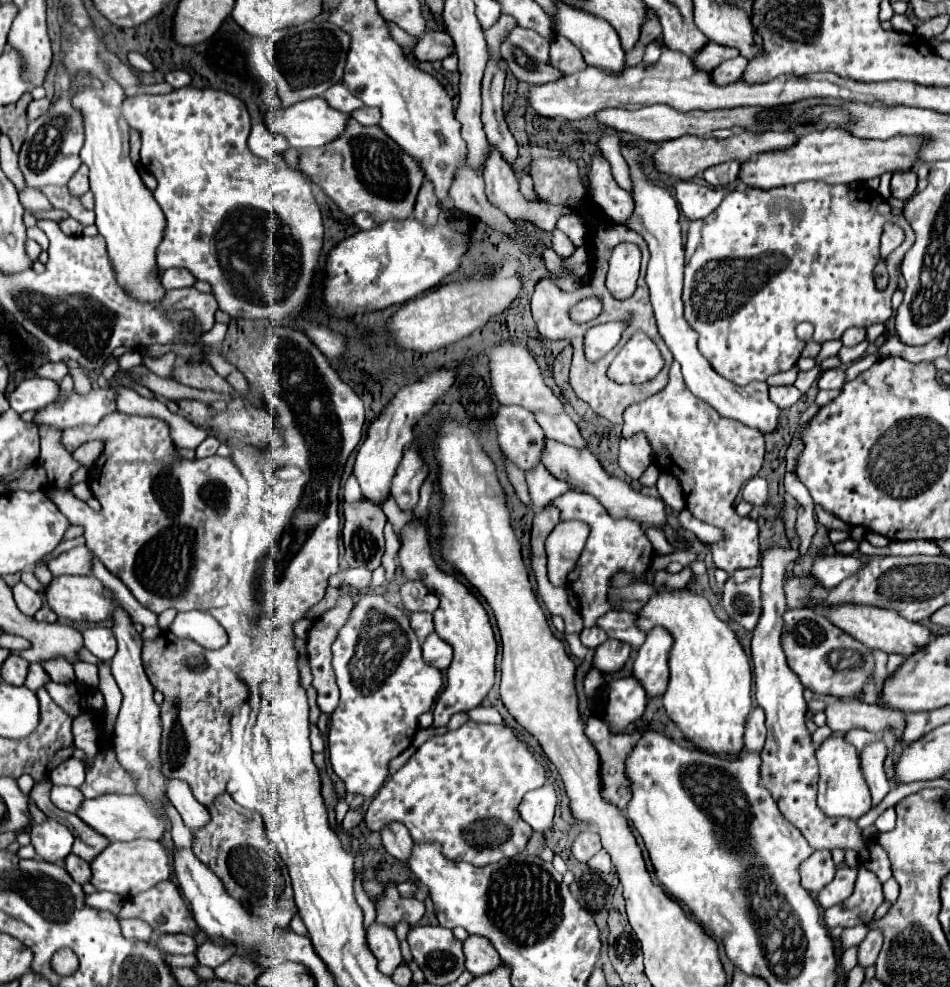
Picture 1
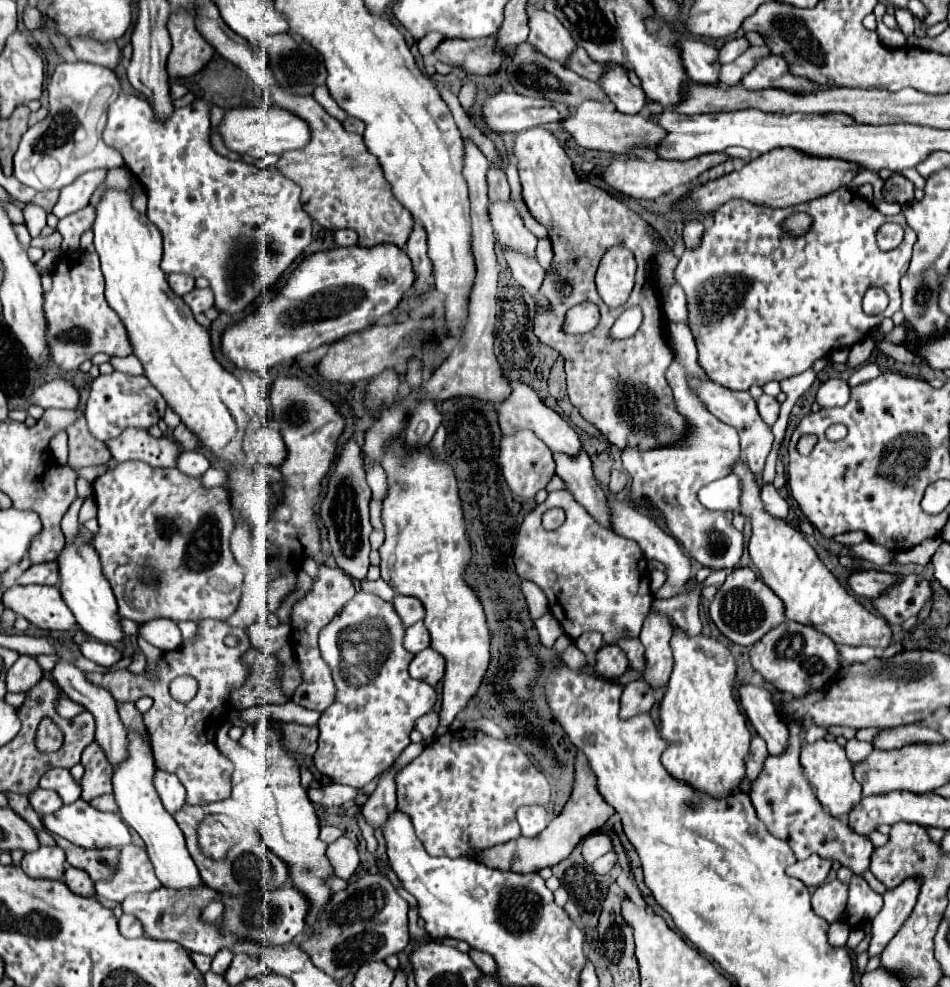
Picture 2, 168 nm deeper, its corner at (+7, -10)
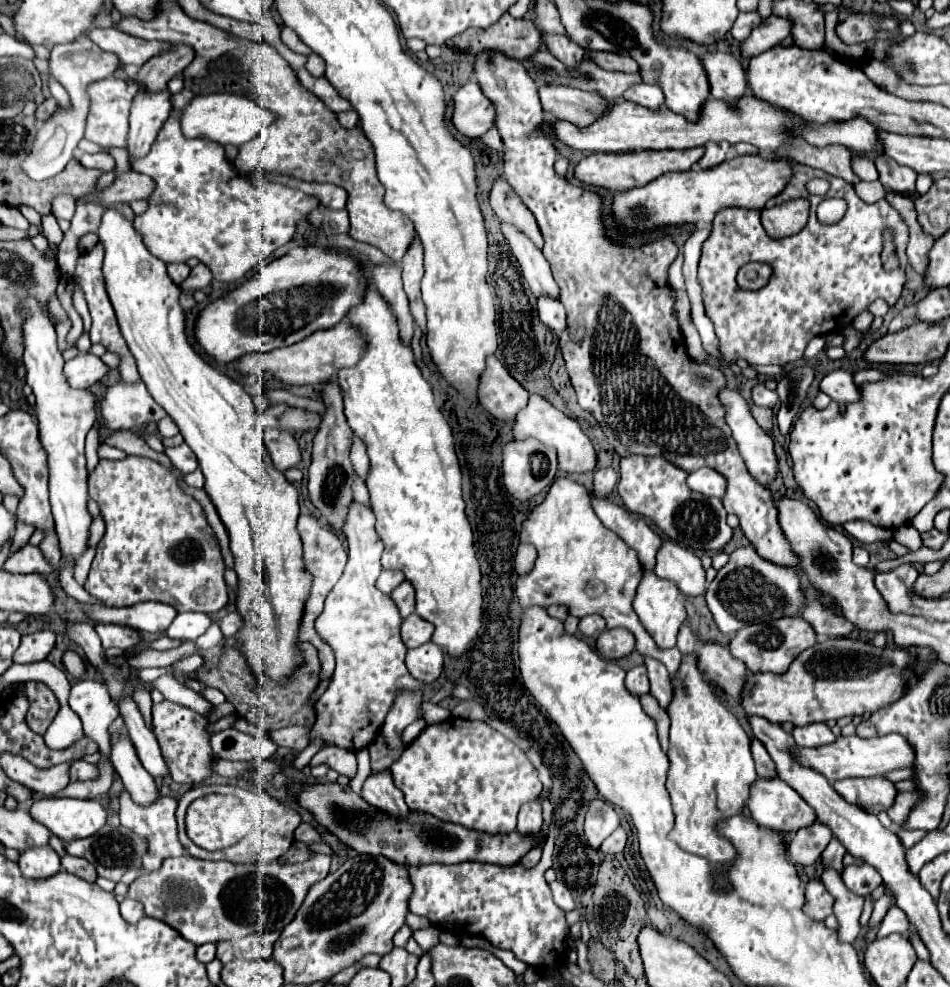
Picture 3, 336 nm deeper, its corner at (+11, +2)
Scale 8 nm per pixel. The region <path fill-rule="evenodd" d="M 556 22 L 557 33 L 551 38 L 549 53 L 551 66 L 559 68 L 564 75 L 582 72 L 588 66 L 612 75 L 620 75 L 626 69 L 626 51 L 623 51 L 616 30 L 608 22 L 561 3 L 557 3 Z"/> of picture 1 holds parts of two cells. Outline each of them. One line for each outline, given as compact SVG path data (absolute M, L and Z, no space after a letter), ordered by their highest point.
M557 3L557 35L564 36L573 42L582 51L584 61L588 66L608 72L612 75L620 75L626 69L626 51L623 51L620 37L616 30L605 20L599 17L592 17L591 14L581 13L570 6Z
M554 34L550 45L551 66L559 68L564 75L582 72L588 67L582 51L568 38Z

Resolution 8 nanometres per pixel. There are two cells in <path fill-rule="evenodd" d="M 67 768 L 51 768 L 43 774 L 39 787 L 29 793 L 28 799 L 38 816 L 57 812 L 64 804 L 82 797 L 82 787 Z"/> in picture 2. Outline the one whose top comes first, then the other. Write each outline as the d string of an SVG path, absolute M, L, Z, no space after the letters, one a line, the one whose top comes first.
M51 768L43 774L39 787L54 790L59 794L64 804L70 804L82 797L82 787L67 768Z
M37 787L33 793L29 793L28 799L34 812L42 817L57 812L59 808L64 806L63 800L57 792L40 787Z

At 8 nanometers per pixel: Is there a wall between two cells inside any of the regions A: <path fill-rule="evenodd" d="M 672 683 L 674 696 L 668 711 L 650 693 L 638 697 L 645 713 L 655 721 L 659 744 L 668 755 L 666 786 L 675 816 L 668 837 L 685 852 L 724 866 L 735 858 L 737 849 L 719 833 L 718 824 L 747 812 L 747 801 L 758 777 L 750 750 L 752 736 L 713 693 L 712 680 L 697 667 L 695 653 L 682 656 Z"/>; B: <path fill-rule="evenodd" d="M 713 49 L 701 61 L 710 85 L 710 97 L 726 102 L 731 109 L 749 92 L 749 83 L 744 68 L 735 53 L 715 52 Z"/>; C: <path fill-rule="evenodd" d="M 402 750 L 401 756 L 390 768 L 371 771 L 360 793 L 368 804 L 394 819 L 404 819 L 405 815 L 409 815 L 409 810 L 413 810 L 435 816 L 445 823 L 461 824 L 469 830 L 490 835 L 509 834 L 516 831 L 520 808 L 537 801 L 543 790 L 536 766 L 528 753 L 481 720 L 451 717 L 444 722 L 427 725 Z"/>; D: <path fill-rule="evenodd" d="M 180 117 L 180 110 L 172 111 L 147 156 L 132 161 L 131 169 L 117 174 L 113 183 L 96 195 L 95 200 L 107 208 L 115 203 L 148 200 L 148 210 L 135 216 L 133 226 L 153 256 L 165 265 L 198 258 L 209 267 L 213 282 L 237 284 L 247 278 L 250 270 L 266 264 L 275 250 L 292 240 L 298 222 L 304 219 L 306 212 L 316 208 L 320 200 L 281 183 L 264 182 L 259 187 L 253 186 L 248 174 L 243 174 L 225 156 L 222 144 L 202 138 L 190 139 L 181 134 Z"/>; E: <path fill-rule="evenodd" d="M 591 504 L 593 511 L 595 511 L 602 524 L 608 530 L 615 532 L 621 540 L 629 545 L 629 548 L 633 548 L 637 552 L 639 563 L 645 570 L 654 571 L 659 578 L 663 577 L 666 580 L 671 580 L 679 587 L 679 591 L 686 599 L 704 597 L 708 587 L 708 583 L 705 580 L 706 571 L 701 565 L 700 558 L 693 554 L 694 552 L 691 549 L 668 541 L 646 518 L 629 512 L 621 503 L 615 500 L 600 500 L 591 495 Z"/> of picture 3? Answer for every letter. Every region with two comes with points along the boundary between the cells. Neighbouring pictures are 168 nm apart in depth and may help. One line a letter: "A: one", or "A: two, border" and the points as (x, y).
A: two, border (668, 711), (669, 733), (668, 754)
B: one
C: two, border (390, 768), (393, 783), (403, 794), (404, 802), (410, 809)
D: two, border (131, 169), (147, 174), (154, 181), (155, 186), (148, 199)
E: two, border (665, 538), (655, 554), (654, 570)

